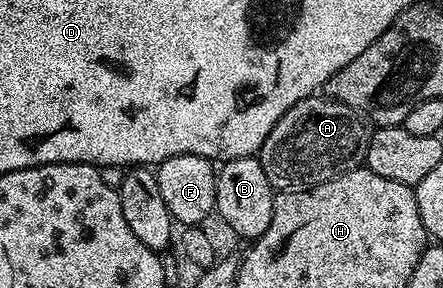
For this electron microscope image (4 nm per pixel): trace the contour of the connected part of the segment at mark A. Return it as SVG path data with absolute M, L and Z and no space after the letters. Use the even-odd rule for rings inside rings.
M321 94L295 102L267 134L259 159L267 182L275 190L308 190L362 167L367 158L371 128L355 109Z

